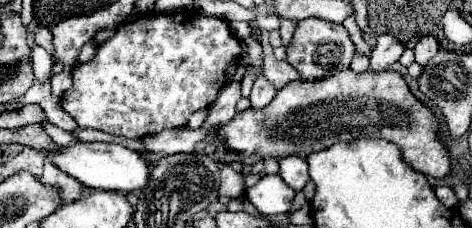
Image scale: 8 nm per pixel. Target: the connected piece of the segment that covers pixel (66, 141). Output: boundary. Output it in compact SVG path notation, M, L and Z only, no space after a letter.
M41 121L41 127L43 127L45 133L53 139L53 143L59 145L59 147L73 147L73 145L81 143L73 133L67 133L67 131L59 129L57 125L53 125L53 123L49 123L49 121Z

